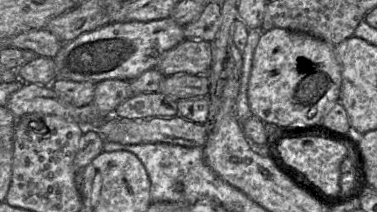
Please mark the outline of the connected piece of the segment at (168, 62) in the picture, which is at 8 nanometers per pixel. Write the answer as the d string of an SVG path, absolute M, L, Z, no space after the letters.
M184 40L166 51L155 68L165 77L178 74L204 75L212 63L211 42Z

